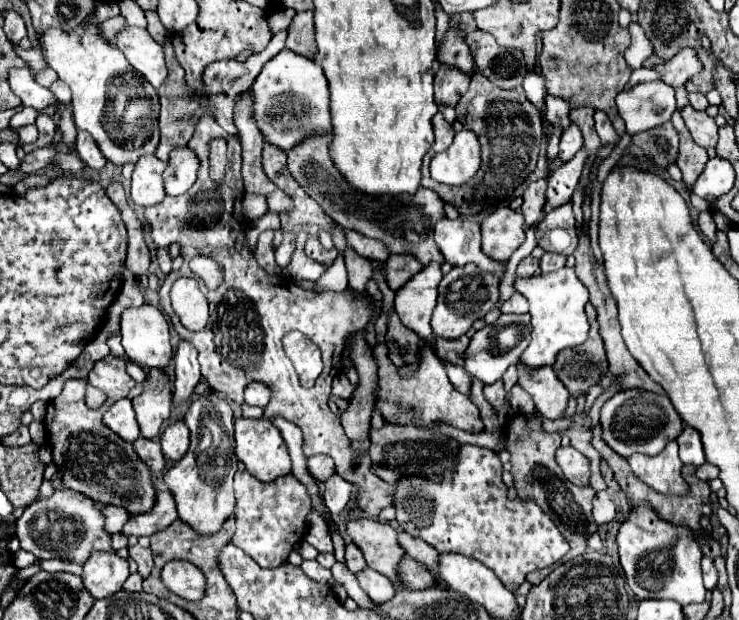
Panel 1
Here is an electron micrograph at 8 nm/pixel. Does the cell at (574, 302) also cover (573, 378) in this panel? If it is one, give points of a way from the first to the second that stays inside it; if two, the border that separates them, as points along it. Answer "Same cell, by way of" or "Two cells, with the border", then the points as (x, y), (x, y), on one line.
Two cells, with the border (553, 367), (558, 354), (562, 350), (578, 347), (588, 339), (589, 322), (585, 307), (589, 301)

